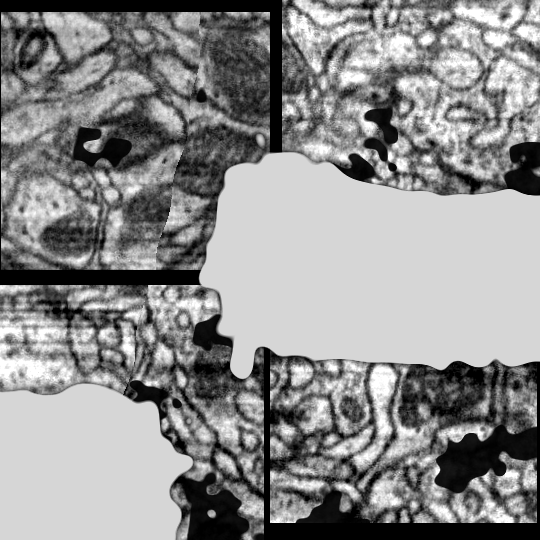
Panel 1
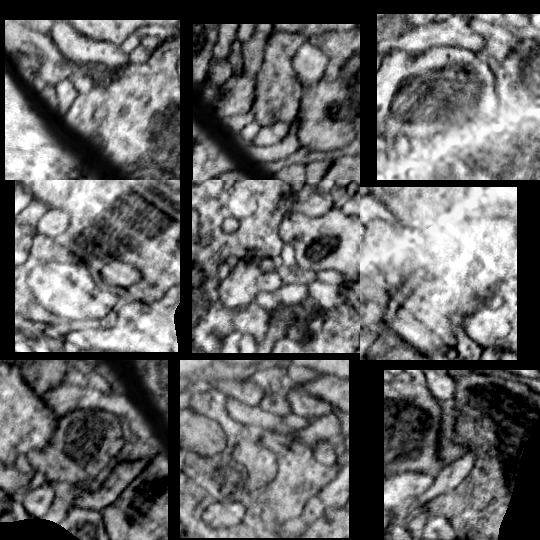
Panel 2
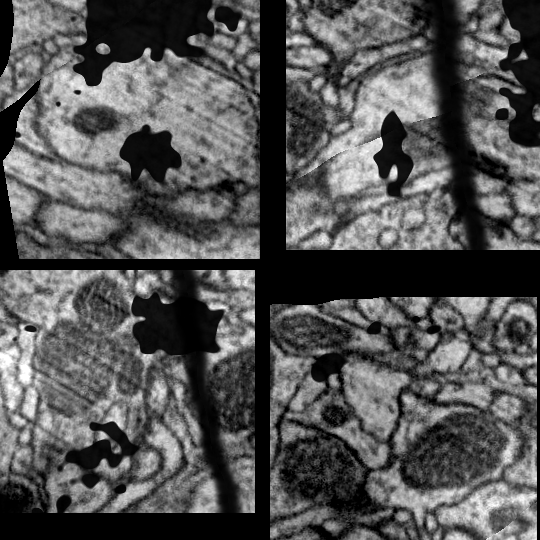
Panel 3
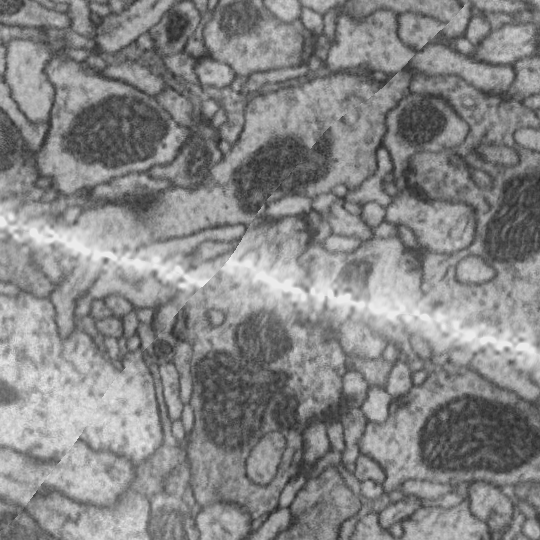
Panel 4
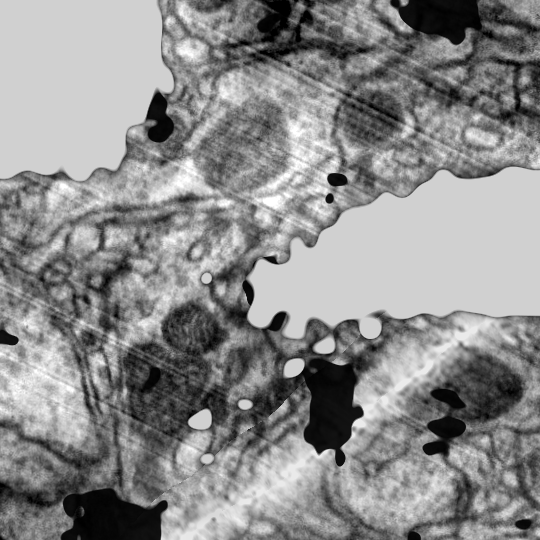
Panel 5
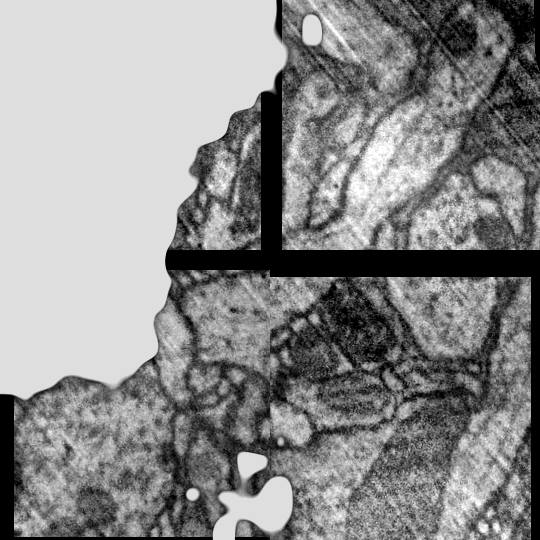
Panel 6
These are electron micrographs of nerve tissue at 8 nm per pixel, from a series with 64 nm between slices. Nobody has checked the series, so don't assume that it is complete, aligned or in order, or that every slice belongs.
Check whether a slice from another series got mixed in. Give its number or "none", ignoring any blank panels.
6

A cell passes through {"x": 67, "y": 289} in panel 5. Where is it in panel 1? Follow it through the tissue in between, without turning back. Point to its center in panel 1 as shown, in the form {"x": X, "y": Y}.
{"x": 109, "y": 335}

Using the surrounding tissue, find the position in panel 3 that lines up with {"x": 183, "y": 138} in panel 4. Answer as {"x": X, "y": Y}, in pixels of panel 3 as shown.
{"x": 531, "y": 446}

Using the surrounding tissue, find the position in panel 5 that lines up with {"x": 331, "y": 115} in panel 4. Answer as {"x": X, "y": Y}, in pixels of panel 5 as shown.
{"x": 302, "y": 89}

